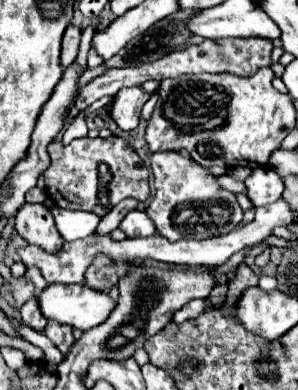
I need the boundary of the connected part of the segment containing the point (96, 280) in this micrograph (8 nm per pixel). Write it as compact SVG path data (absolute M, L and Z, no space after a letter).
M96 254L94 262L86 270L86 284L94 290L110 292L118 284L118 280L128 274L130 262L110 260L106 254Z

